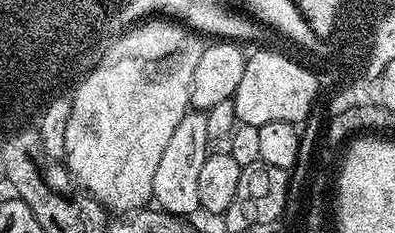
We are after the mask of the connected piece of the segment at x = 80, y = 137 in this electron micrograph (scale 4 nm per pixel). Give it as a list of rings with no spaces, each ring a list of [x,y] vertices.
[[[154,16],[114,37],[105,47],[105,55],[74,88],[69,104],[71,116],[67,120],[63,165],[77,186],[97,199],[106,211],[125,216],[150,205],[155,168],[179,120],[190,113],[191,80],[195,80],[195,64],[199,64],[199,56],[203,56],[205,48],[202,35],[185,29],[179,22]]]

